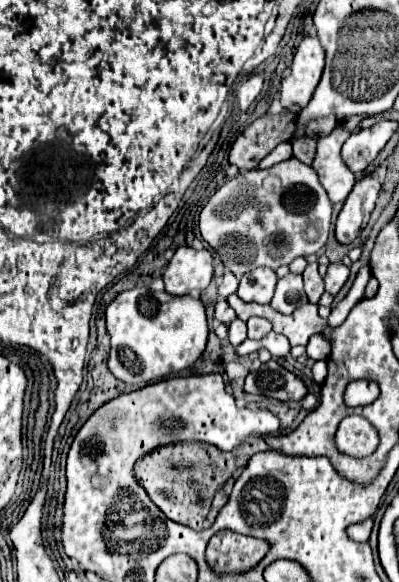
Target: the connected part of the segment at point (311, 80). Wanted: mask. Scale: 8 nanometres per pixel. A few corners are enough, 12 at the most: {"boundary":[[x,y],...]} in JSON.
{"boundary":[[305,36],[281,80],[281,104],[305,106],[325,66],[319,38]]}

